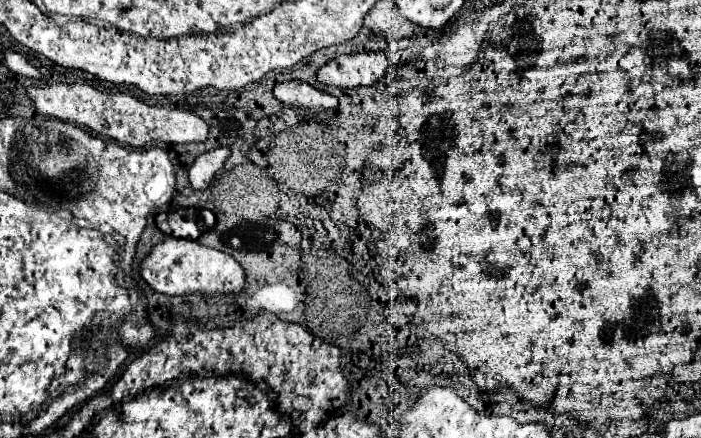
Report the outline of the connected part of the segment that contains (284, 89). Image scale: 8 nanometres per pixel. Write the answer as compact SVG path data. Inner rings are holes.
M282 81L274 87L274 95L278 101L296 107L322 107L322 109L338 107L338 99L334 95L320 91L304 81Z

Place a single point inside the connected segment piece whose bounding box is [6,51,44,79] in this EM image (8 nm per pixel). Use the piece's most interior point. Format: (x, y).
(14, 62)

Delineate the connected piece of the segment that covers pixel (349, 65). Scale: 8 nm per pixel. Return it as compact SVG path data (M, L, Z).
M384 51L340 55L318 69L318 81L336 87L372 85L386 75L388 61Z

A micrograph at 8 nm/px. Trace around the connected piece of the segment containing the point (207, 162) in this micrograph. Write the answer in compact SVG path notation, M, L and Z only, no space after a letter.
M218 147L214 151L208 151L208 153L202 153L200 157L196 157L196 161L188 169L188 179L190 179L192 187L206 189L210 185L212 177L216 175L216 171L222 169L228 155L230 155L228 147Z

